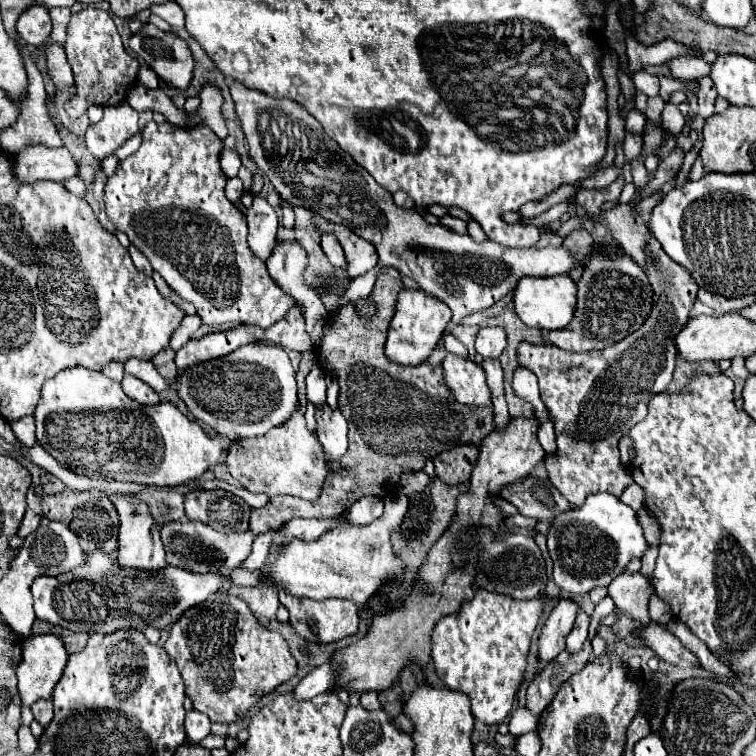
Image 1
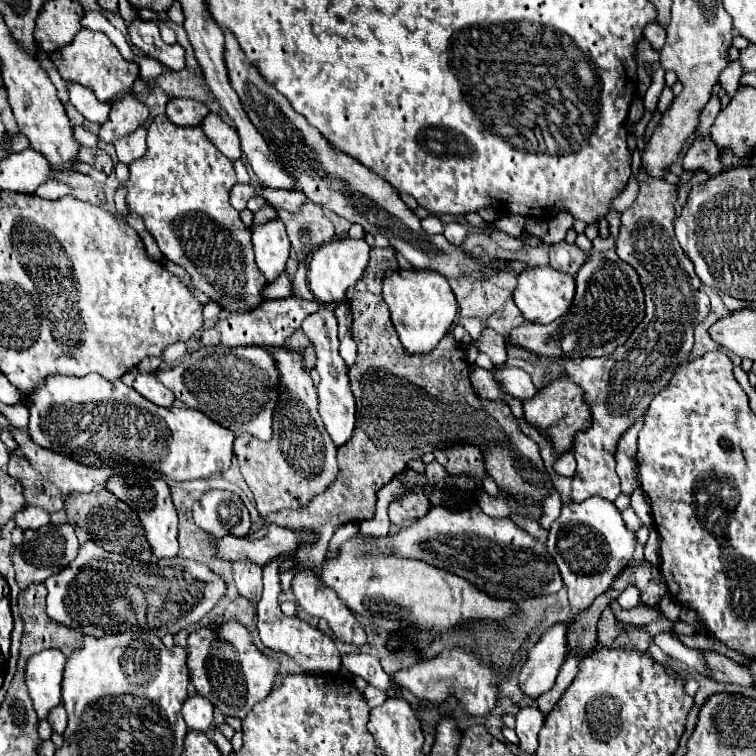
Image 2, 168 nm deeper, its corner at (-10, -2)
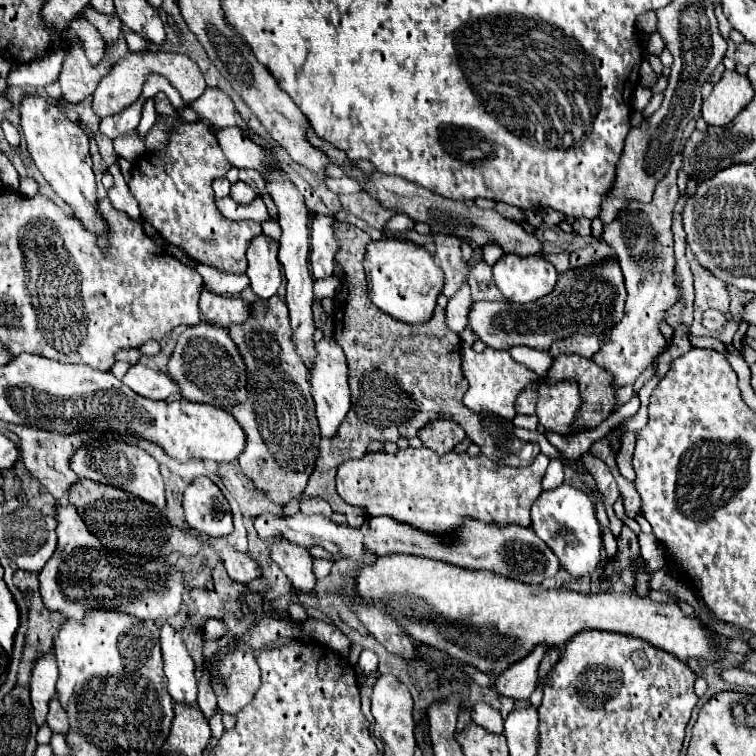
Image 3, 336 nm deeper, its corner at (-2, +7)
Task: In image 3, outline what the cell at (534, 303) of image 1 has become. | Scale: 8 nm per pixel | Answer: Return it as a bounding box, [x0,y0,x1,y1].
[493,254,557,302]

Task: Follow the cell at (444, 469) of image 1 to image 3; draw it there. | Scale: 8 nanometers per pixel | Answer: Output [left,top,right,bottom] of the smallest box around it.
[419,418,465,454]

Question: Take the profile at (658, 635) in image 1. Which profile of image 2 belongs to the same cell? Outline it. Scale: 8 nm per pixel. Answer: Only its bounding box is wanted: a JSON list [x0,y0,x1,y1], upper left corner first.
[701,651,753,687]

